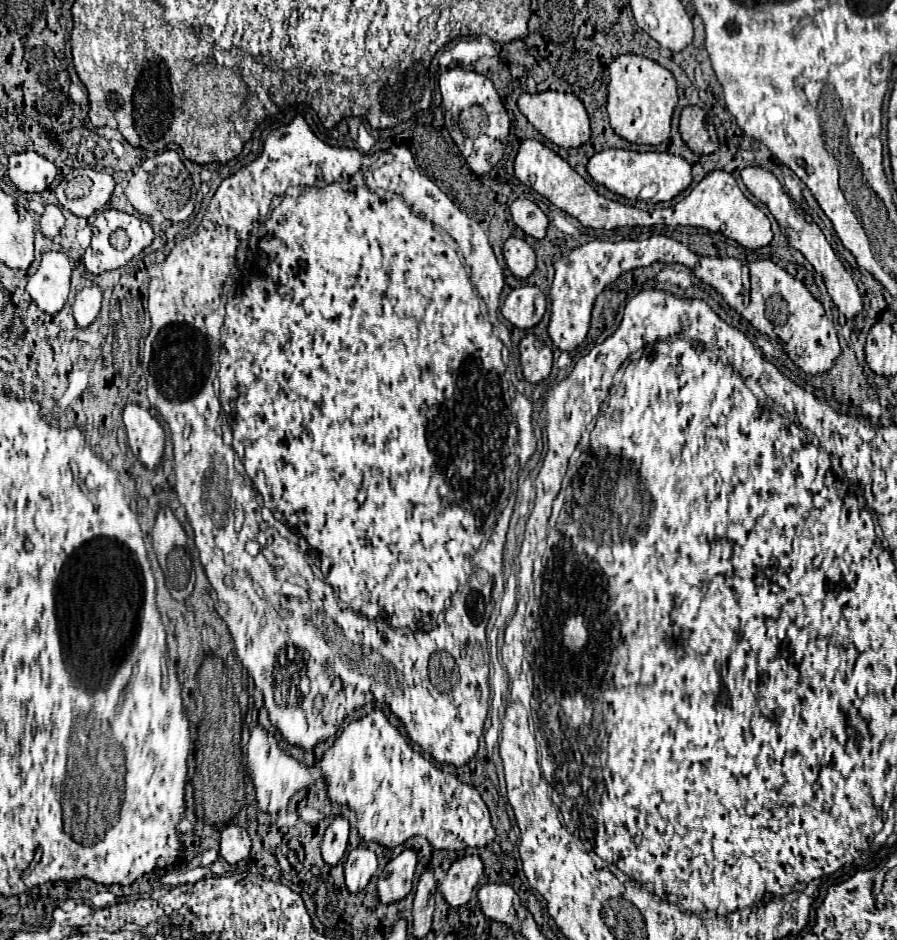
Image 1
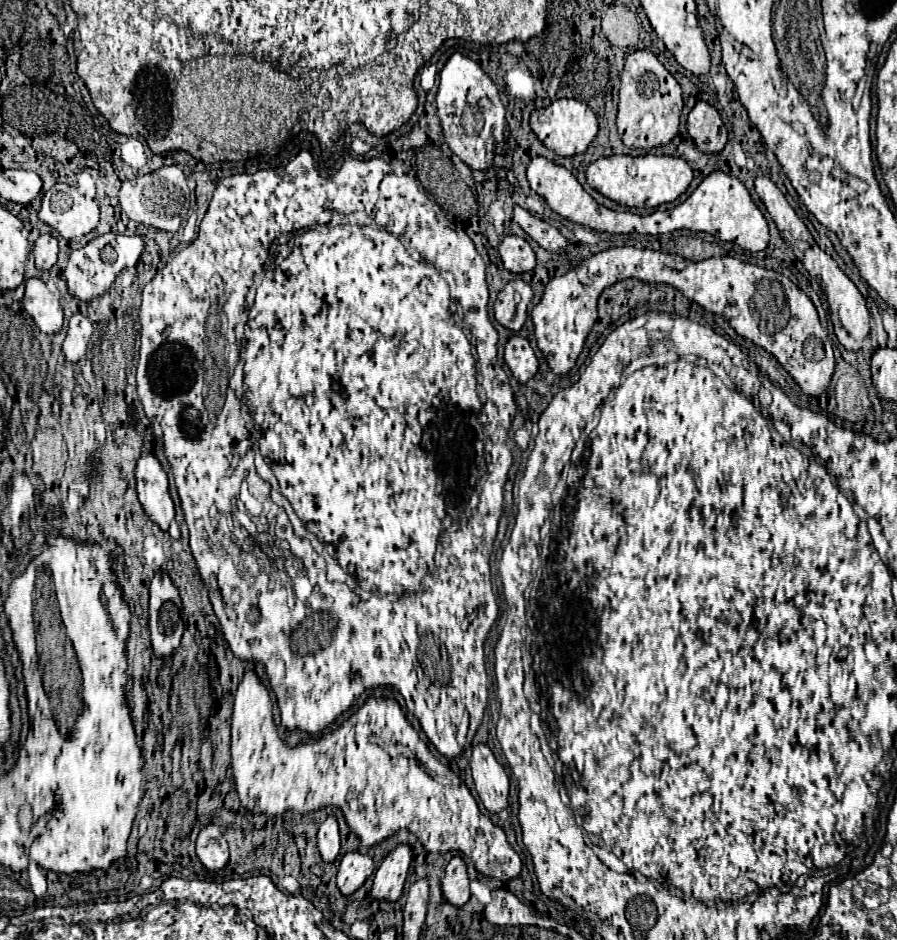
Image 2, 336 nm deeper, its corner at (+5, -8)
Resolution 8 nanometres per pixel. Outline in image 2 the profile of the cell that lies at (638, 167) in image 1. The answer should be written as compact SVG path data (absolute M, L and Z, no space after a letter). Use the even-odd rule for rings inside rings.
M610 155L594 161L586 169L586 181L592 189L602 193L604 197L626 205L626 207L658 207L662 203L670 203L676 197L680 197L690 181L692 181L692 169L688 163L680 157L666 157L666 155L644 155L644 157L626 157L626 155ZM634 161L636 173L632 175L628 167Z

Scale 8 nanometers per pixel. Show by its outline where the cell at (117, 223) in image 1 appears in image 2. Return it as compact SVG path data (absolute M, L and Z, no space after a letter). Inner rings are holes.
M106 233L106 235L94 237L82 249L76 249L76 251L70 253L68 267L64 271L68 291L82 301L92 301L94 297L98 297L98 295L102 295L104 291L110 289L112 281L116 279L116 275L122 269L136 265L142 249L144 249L144 243L138 235L130 237L130 235L120 235L120 233Z

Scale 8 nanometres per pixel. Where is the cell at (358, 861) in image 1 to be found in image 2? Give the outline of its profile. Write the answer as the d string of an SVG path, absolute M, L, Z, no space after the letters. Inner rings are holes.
M358 851L346 853L338 865L338 875L336 875L340 893L352 895L354 891L358 891L364 885L364 881L372 875L372 871L374 871L374 861L368 855L362 855Z

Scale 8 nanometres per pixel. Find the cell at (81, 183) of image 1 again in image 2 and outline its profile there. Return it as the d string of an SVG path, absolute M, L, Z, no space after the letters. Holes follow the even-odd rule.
M56 183L42 197L40 219L52 225L64 239L80 239L98 225L100 207L96 199L82 195L76 187Z

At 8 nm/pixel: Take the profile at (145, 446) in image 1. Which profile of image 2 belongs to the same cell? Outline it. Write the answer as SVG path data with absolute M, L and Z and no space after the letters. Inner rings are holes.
M154 453L136 463L136 489L146 515L160 527L168 529L174 519L174 503L168 493L168 475Z

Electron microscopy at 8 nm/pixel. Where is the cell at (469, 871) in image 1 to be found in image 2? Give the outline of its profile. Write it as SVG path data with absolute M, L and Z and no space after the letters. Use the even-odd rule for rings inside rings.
M460 855L452 857L446 865L446 873L442 877L442 895L456 907L462 907L470 899L470 879L466 873L466 863Z

